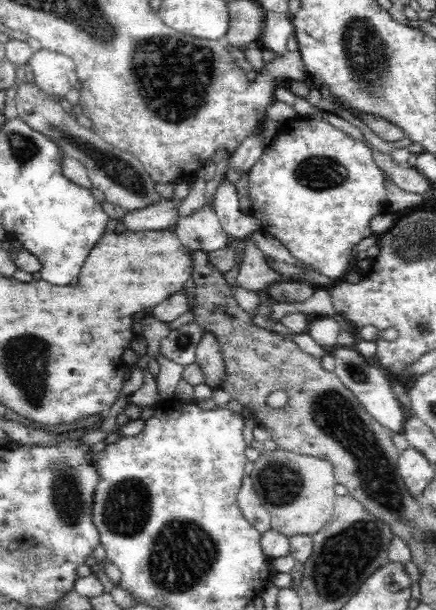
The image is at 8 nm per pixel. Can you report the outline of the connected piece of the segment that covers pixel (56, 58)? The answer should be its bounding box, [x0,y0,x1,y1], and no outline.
[28,48,78,97]

